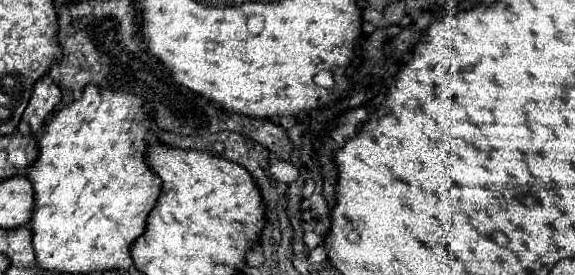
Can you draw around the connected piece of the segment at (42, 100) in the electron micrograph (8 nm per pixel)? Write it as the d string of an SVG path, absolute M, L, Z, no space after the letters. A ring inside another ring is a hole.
M44 74L42 78L38 78L32 86L32 96L30 102L22 114L22 120L30 124L32 132L40 130L44 120L48 118L48 114L54 110L54 106L60 102L60 88L56 86L56 82L50 82L50 76Z

